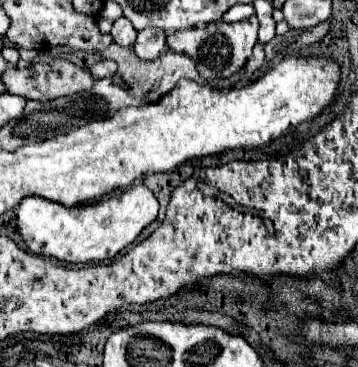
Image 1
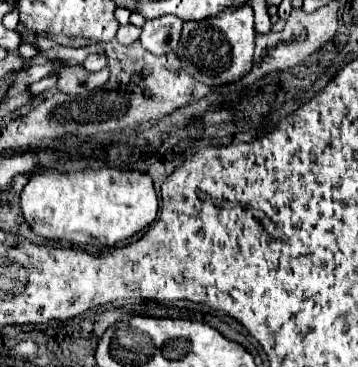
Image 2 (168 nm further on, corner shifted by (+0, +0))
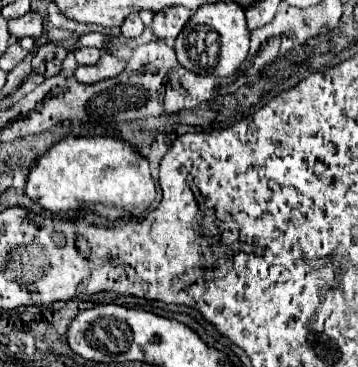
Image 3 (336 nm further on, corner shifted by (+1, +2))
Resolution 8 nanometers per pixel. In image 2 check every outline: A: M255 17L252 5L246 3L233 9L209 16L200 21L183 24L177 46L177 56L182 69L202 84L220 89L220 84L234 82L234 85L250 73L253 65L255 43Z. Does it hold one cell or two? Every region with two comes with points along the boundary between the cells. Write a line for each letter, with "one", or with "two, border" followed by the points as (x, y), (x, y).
A: one

